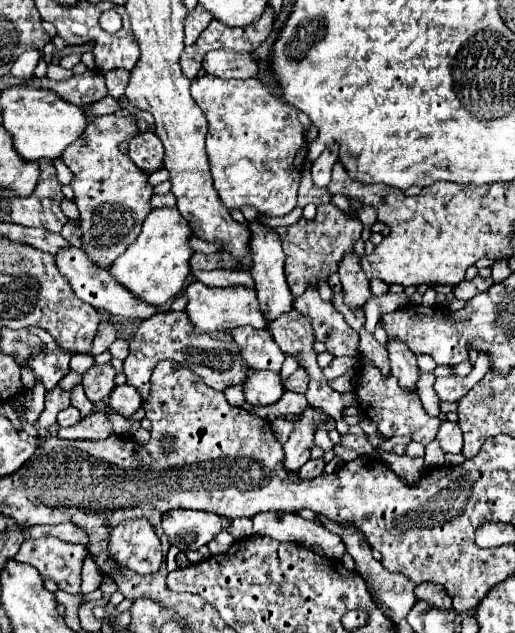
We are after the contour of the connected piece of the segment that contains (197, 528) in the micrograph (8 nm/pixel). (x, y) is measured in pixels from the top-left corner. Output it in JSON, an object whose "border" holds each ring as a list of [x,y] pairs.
{"border":[[[173,509],[163,515],[161,527],[169,543],[179,551],[197,551],[223,529],[223,517],[207,511]]]}

